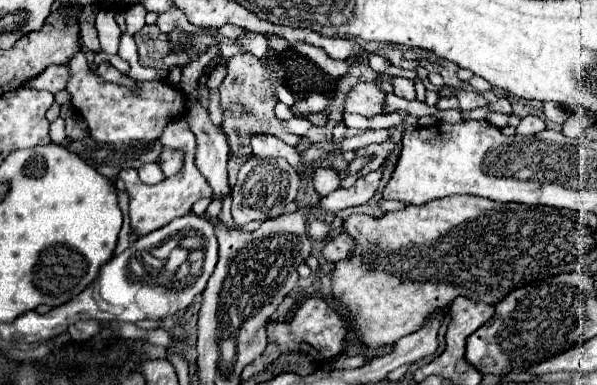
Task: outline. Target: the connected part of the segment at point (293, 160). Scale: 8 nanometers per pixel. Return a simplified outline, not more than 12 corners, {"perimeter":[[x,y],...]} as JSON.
{"perimeter":[[253,134],[255,156],[287,158],[303,174],[303,164],[293,146],[273,134]]}

